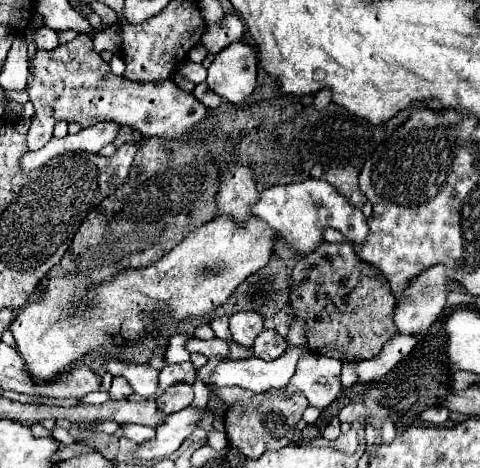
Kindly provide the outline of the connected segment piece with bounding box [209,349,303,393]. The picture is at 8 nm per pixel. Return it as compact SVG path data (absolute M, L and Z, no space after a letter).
M291 349L275 361L263 361L259 357L249 359L225 359L219 361L209 377L211 387L243 387L253 393L265 393L275 387L285 387L287 379L295 373L303 349Z

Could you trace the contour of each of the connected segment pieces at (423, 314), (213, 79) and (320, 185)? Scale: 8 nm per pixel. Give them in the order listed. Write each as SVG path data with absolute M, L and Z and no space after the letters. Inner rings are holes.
M435 265L407 287L407 297L395 307L395 325L401 333L419 333L429 329L445 307L451 281L443 265Z
M237 41L225 47L209 67L207 85L219 97L241 103L249 97L257 85L257 53L245 43Z
M307 179L295 185L273 185L259 193L259 201L251 205L251 211L277 229L279 237L285 239L291 249L301 253L311 253L321 243L323 229L327 227L341 231L355 245L361 245L367 235L367 219L361 209L349 205L347 199L335 191L335 187L319 179Z

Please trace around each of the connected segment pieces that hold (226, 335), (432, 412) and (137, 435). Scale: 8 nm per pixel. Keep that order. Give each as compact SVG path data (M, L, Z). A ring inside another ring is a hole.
M219 317L211 321L211 327L215 331L215 337L231 341L231 331L229 331L229 317Z
M431 407L421 413L421 419L429 423L445 423L447 417L449 417L449 411L445 407Z
M127 425L127 429L123 429L123 435L127 439L133 439L135 443L145 443L145 441L155 439L155 429L143 427L143 425Z

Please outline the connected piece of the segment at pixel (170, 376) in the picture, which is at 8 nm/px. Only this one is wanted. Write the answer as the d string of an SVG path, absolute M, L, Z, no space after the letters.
M191 361L167 365L159 373L159 391L165 391L171 383L179 383L179 381L194 383L195 378L196 369Z

